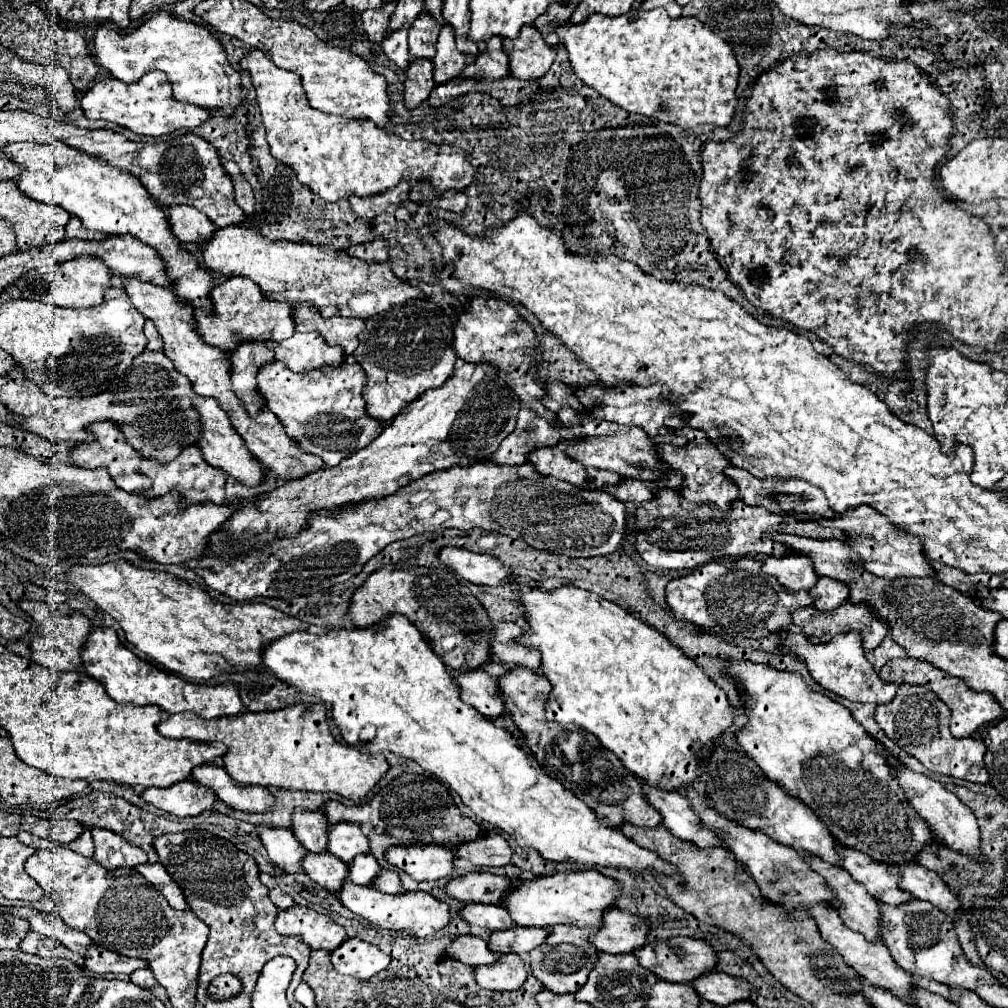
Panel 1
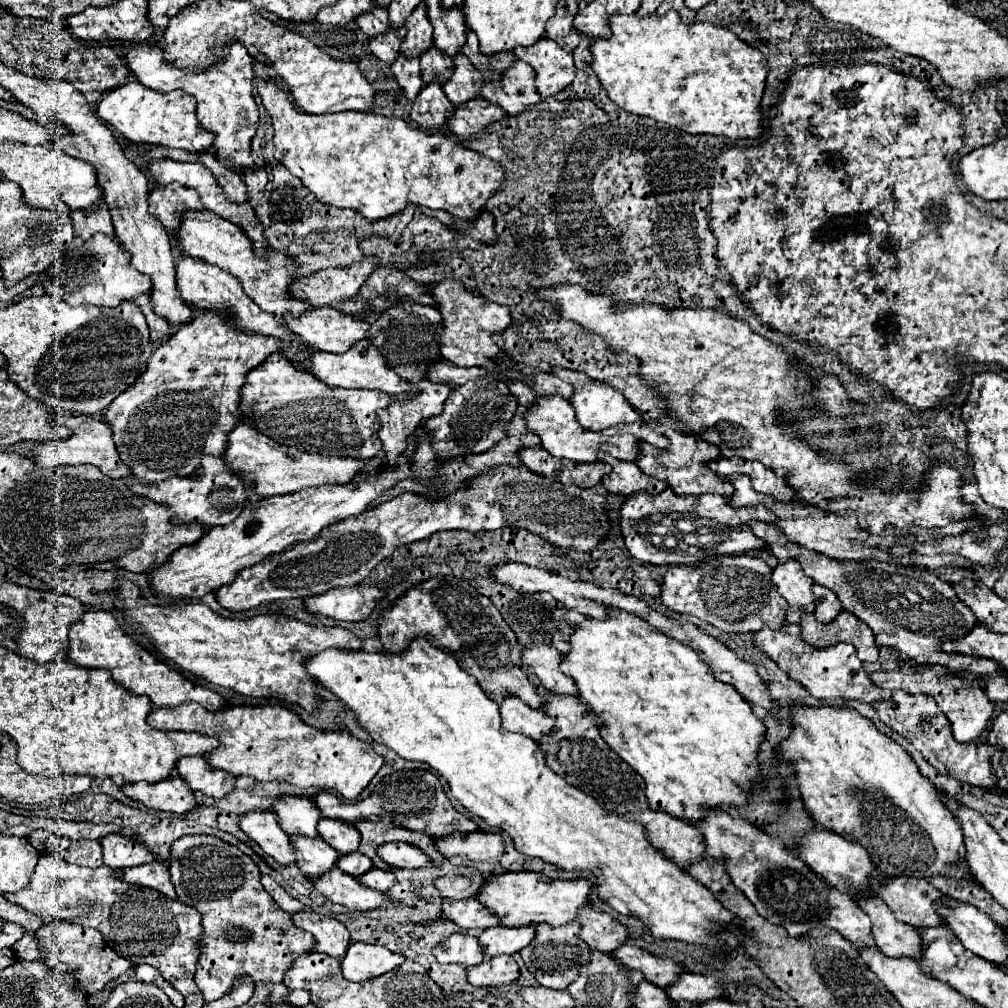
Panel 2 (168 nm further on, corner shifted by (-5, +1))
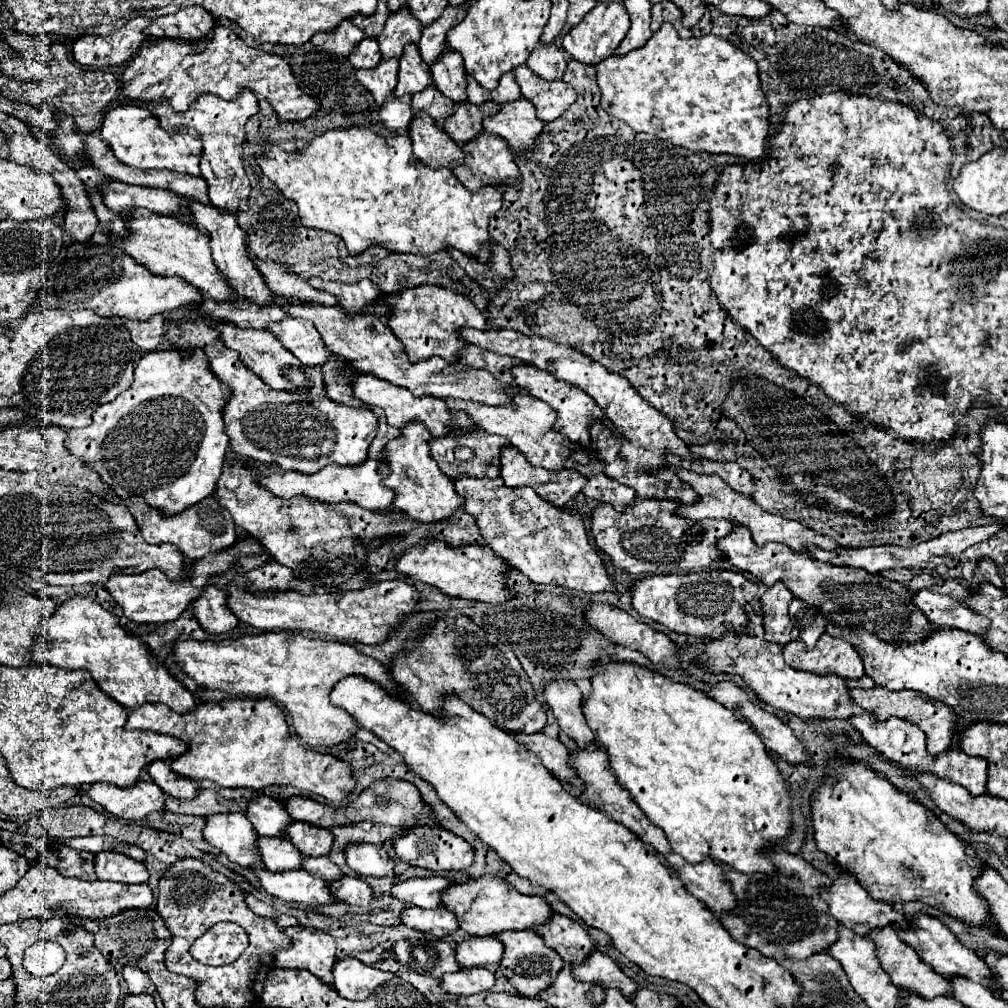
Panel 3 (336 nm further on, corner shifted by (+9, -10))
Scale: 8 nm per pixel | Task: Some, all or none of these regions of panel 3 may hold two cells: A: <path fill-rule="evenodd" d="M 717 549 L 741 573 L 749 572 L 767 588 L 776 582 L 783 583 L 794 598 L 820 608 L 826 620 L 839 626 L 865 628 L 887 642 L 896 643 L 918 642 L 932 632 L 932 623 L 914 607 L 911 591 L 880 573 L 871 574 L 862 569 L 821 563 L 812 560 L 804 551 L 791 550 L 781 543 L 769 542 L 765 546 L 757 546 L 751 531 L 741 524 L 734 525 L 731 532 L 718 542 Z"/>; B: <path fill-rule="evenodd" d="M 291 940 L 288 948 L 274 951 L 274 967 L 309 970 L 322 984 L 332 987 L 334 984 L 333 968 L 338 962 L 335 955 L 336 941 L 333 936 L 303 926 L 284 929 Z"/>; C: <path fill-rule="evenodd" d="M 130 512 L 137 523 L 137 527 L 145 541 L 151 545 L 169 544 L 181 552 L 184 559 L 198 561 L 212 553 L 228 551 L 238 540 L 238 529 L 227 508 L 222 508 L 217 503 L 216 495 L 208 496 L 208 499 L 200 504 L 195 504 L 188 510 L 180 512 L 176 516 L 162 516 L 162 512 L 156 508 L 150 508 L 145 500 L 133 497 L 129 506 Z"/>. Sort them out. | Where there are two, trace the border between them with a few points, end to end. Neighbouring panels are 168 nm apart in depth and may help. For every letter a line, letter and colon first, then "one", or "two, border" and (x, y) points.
A: one
B: one
C: one

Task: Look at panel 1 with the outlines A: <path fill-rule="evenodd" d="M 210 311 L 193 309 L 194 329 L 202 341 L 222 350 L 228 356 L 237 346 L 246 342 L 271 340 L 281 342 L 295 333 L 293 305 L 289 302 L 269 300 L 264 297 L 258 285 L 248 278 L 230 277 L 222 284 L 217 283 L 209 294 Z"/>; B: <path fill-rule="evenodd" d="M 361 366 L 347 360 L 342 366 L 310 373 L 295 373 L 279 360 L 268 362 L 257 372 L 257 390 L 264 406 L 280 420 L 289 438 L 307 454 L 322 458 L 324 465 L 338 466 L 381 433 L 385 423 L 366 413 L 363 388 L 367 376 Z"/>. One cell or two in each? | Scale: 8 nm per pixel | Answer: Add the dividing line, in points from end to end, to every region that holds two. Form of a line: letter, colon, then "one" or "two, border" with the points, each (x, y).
A: one
B: one

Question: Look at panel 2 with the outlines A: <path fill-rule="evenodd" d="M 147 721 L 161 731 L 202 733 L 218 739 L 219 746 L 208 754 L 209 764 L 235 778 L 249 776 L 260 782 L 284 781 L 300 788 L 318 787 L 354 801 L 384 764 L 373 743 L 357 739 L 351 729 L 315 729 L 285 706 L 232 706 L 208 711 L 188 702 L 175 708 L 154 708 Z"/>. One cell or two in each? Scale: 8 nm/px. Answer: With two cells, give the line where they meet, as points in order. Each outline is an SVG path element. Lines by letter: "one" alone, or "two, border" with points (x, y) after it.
A: one

